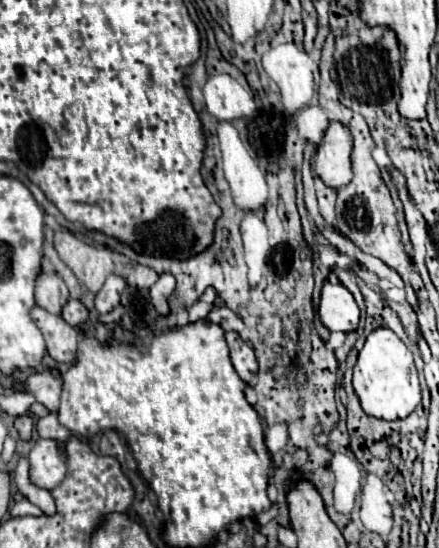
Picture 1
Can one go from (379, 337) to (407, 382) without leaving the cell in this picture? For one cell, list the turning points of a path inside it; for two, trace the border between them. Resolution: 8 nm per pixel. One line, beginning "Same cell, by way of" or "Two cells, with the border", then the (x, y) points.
Same cell, by way of (388, 361)

